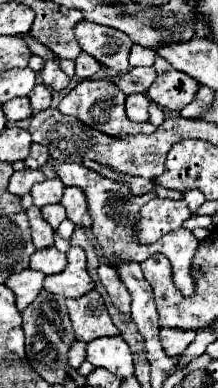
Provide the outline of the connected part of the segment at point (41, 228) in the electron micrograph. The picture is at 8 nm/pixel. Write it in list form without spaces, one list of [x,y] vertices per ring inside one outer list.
[[[32,205],[26,213],[28,213],[28,219],[30,219],[30,229],[32,229],[34,247],[36,247],[36,249],[52,247],[52,245],[54,245],[54,229],[46,223],[46,219],[42,219],[40,209]]]

